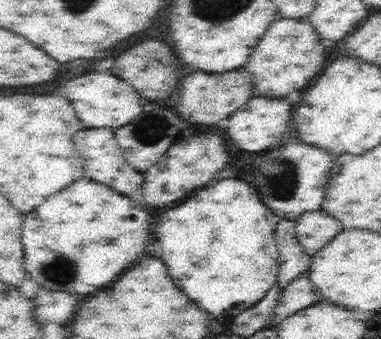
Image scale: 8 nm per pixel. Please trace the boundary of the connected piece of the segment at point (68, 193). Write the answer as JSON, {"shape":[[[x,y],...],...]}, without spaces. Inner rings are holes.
{"shape":[[[80,177],[28,211],[22,235],[24,263],[34,279],[48,287],[36,291],[38,319],[64,323],[76,313],[78,299],[74,293],[92,293],[108,287],[146,249],[150,223],[148,209],[90,177]]]}

